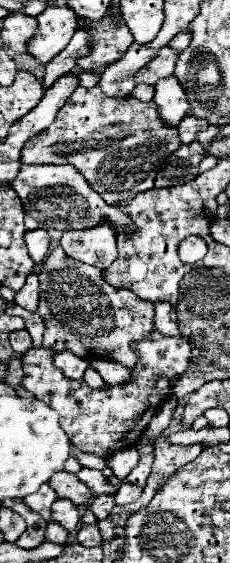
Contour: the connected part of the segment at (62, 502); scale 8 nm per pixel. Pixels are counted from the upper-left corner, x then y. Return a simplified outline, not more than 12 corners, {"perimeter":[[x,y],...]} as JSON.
{"perimeter":[[56,499],[52,521],[66,531],[80,527],[78,507]]}

